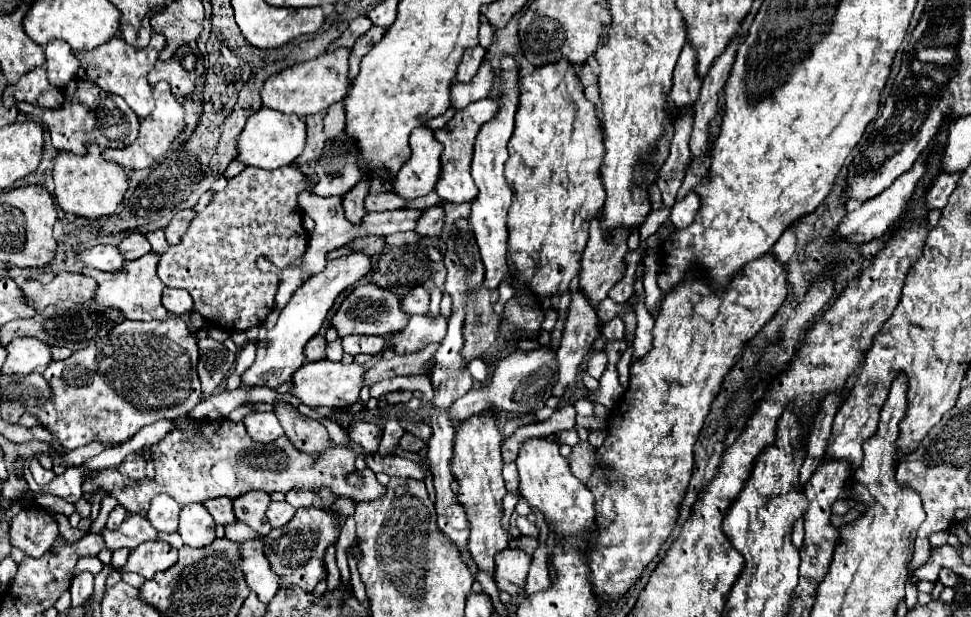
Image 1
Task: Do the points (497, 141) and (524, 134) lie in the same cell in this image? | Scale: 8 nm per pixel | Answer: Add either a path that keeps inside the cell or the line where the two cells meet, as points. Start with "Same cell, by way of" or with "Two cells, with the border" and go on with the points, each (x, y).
Two cells, with the border (507, 220), (513, 192), (507, 183), (504, 166), (508, 159), (508, 144), (514, 131), (514, 116), (516, 115), (518, 105), (520, 77)

